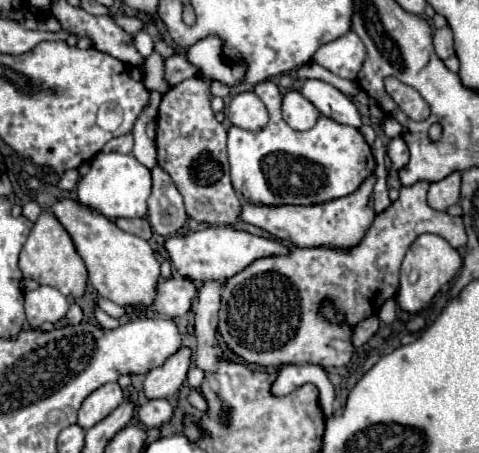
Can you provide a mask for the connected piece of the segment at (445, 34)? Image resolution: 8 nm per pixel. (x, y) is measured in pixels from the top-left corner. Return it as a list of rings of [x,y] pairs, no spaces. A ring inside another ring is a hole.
[[[449,27],[435,29],[435,33],[433,33],[433,45],[435,45],[435,53],[439,55],[441,61],[445,61],[447,57],[455,55],[455,49],[453,49],[453,31]]]

